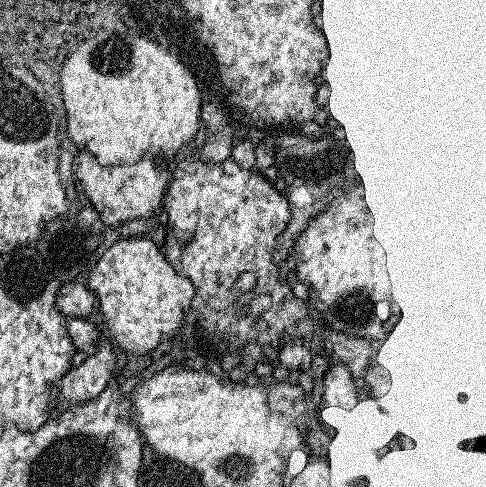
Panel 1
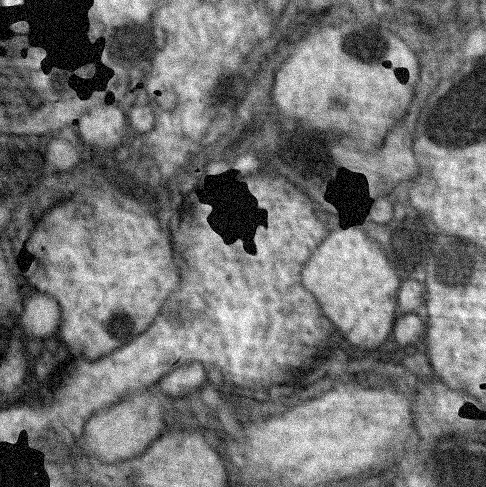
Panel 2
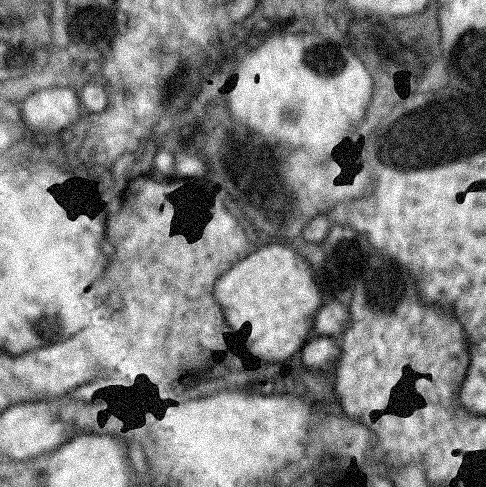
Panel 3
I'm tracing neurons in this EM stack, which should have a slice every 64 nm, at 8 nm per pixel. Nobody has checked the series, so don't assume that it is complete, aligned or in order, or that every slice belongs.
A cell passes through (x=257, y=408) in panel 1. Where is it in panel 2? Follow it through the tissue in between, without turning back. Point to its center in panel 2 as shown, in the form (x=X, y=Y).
(x=348, y=435)

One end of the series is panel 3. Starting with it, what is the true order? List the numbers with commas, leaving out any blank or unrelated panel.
3, 2, 1

